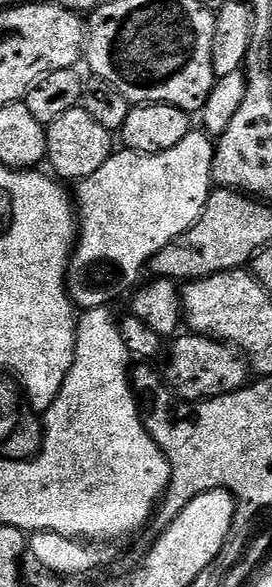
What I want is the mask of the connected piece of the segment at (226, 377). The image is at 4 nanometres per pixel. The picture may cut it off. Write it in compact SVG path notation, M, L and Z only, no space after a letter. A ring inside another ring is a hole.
M181 332L168 343L169 363L163 369L163 378L170 390L186 402L199 402L202 398L217 398L241 389L250 381L251 371L246 359L232 346L201 334Z

